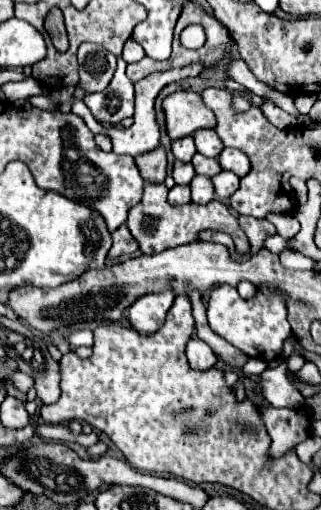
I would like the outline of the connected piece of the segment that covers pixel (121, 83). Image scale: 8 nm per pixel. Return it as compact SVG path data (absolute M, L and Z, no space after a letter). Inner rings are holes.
M122 56L118 58L118 68L110 86L98 94L86 94L84 102L96 120L110 124L118 124L134 114L134 84L126 76L126 62Z

